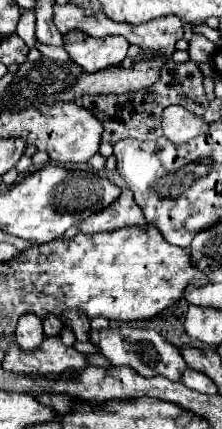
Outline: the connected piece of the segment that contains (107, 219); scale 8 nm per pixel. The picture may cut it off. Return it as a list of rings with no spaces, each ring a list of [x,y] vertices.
[[[123,190],[121,196],[111,206],[107,206],[107,210],[91,214],[91,218],[81,222],[79,230],[83,234],[95,234],[95,232],[111,232],[125,226],[143,226],[143,224],[145,216],[135,204],[131,190]]]

